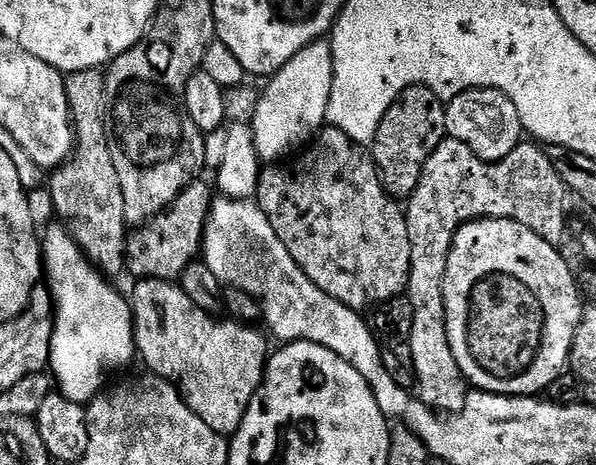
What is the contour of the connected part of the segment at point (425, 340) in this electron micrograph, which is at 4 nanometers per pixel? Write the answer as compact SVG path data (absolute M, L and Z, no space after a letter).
M448 137L432 153L429 153L422 167L422 179L418 179L418 187L406 201L406 216L410 231L410 263L412 264L406 296L408 302L414 307L414 323L408 340L412 356L412 372L416 375L420 400L444 415L461 413L464 406L468 404L470 392L470 386L454 359L454 351L450 351L444 318L444 276L454 235L467 221L479 221L482 217L497 217L522 223L554 246L561 244L560 240L568 229L569 191L562 183L547 152L539 144L531 144L521 143L501 161L484 161L478 155L474 155L474 151L466 147L466 143L458 143L458 139Z

